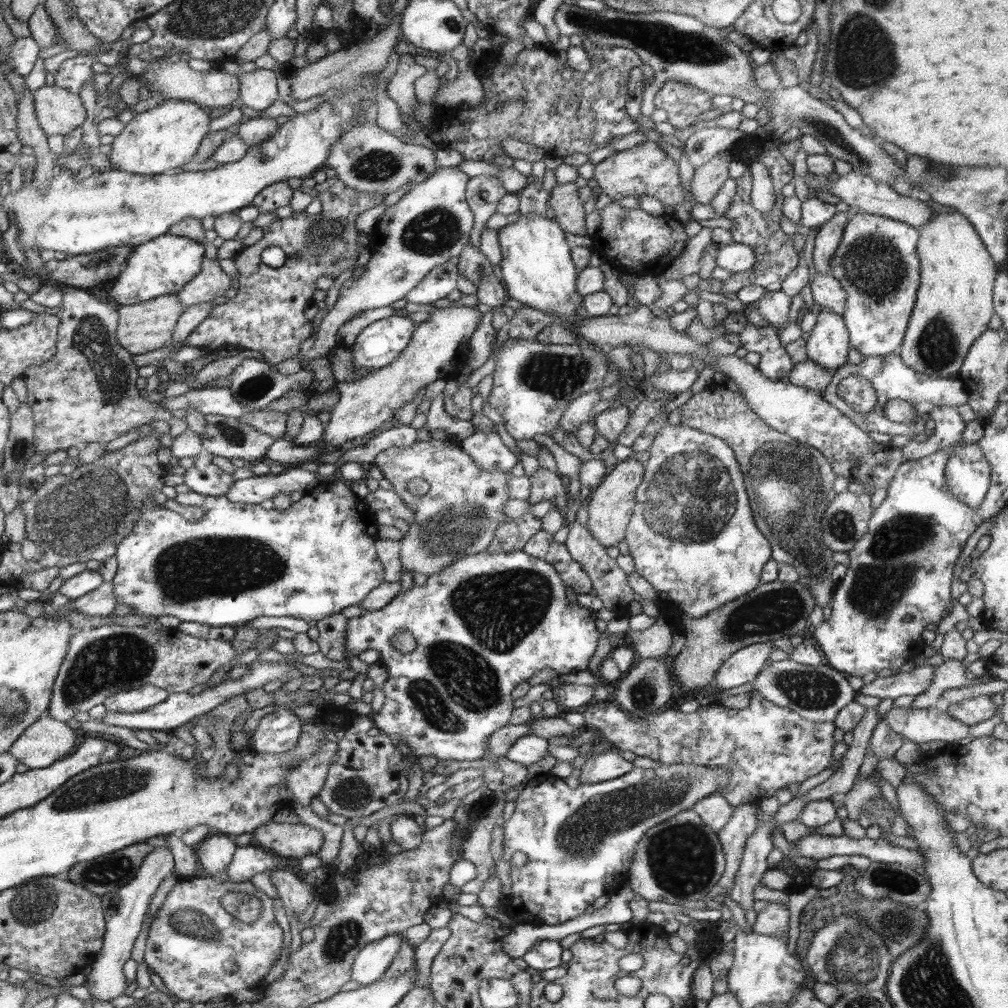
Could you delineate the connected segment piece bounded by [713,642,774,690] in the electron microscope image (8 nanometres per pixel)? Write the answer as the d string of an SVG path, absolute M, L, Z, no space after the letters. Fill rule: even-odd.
M762 642L737 650L716 671L713 683L728 690L735 686L744 686L761 674L770 662L768 659L774 645L772 642Z

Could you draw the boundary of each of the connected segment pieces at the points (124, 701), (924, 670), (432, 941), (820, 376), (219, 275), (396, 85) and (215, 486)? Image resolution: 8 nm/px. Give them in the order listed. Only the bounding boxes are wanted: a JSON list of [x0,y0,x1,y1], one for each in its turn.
[[103,684,169,712],[860,664,935,698],[414,926,450,987],[787,358,834,394],[176,259,232,310],[386,55,428,117],[184,454,234,496]]

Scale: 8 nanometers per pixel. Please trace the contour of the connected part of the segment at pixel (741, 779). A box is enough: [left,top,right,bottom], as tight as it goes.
[581,689,835,807]

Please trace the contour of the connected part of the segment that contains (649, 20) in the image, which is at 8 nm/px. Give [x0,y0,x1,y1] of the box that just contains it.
[554,4,767,116]

